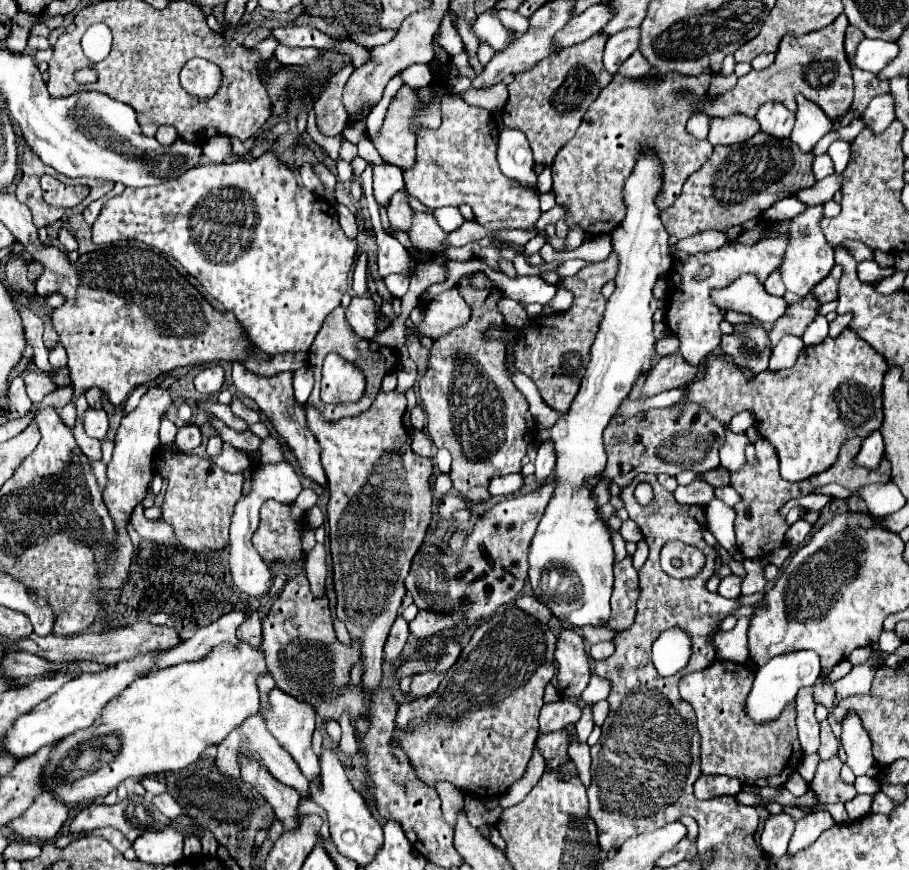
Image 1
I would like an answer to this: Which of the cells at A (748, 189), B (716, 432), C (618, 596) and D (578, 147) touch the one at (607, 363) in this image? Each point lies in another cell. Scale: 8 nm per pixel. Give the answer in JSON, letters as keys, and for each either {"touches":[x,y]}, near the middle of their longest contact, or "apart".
{"A":{"touches":[662,223]},"B":{"touches":[606,457]},"C":{"touches":[610,594]},"D":{"touches":[630,175]}}

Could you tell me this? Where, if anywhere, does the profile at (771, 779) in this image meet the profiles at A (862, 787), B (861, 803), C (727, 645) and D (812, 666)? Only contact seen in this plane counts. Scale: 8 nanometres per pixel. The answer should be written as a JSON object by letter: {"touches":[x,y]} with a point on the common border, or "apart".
{"A":"apart","B":"apart","C":{"touches":[731,662]},"D":{"touches":[749,716]}}

